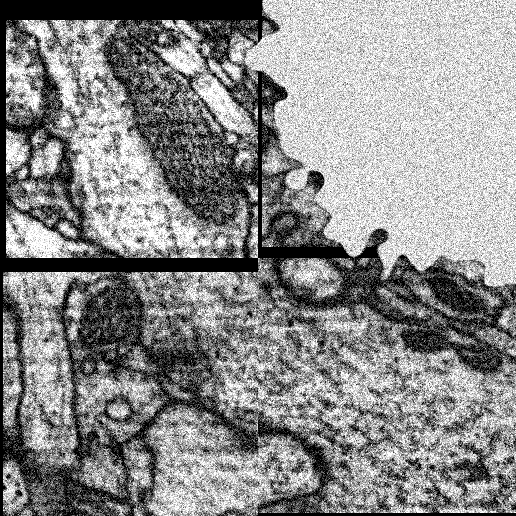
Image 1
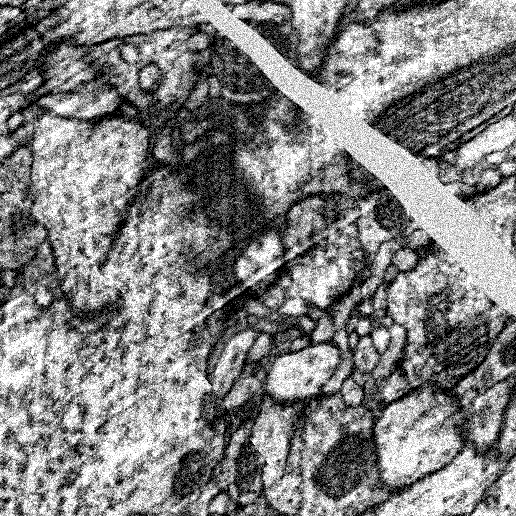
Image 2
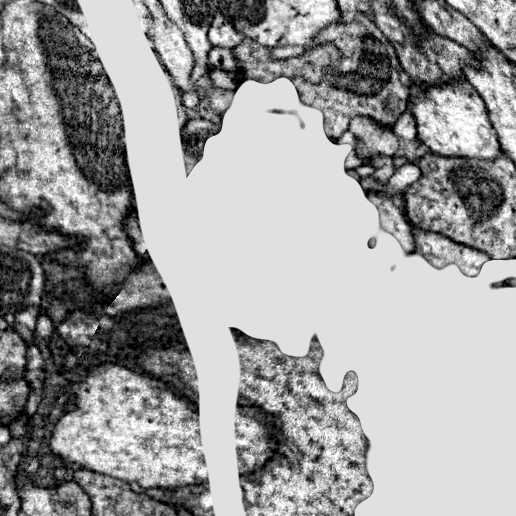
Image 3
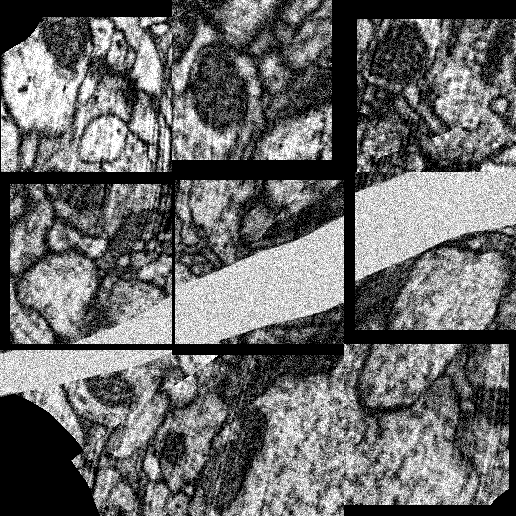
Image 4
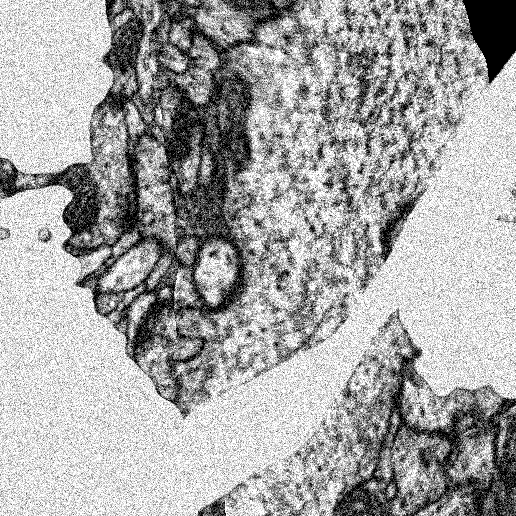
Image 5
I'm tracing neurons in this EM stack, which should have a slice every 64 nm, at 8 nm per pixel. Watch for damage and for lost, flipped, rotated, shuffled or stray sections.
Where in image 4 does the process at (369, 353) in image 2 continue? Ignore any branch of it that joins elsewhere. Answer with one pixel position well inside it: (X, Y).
(141, 259)

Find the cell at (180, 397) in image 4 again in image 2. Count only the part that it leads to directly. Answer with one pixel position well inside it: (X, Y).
(301, 377)

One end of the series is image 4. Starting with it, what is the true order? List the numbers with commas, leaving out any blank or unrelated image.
4, 3, 2, 1, 5

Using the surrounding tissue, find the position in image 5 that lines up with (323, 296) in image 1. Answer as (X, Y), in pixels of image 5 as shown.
(236, 263)

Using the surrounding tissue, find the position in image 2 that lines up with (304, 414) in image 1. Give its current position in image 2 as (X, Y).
(122, 266)

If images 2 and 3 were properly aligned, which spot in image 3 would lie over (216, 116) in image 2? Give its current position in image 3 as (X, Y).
(51, 320)

